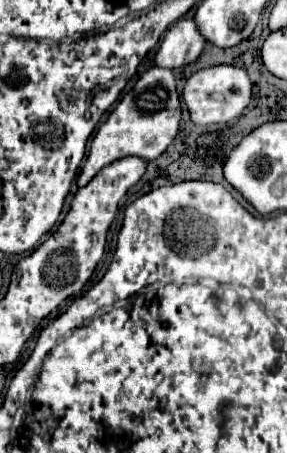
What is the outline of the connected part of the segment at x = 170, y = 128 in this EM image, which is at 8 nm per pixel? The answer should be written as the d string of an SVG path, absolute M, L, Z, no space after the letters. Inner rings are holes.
M150 67L134 85L132 91L128 91L116 109L110 113L110 117L100 125L98 133L92 139L88 159L80 171L78 185L84 187L102 167L110 165L112 161L124 157L124 155L140 155L146 161L152 161L160 157L168 145L174 141L182 119L182 103L176 89L176 77L172 69L166 67Z

